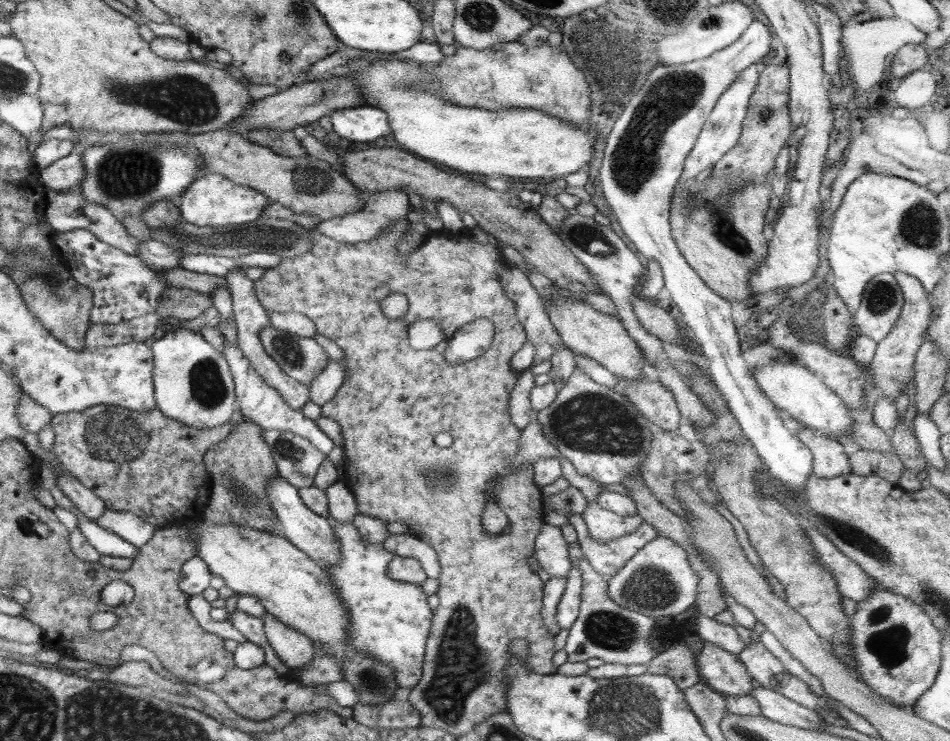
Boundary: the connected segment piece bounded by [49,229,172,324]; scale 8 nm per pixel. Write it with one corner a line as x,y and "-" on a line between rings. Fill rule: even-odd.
87,229
54,230
49,243
75,282
91,289
90,320
94,324
120,324
151,313
157,307
160,295
172,288
163,276
164,269
150,268
141,258
104,243

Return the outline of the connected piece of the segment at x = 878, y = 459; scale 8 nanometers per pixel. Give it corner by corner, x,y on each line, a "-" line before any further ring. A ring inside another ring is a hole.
858,450
849,456
851,473
860,476
874,475
898,486
904,466
898,454
880,454

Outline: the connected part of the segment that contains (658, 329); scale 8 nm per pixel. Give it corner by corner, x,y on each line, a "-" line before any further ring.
636,295
632,297
631,303
637,319
648,334
661,342
680,342
678,324
672,309
662,309
652,300
644,300

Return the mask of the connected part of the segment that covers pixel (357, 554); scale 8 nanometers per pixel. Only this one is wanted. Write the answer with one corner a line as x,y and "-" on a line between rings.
332,522
341,544
341,560
324,565
324,568
349,610
347,643
392,667
399,688
415,687
423,673
425,646
433,616
428,596
420,583
402,582
387,575
388,563
395,554
385,550
381,543
362,540
352,522

